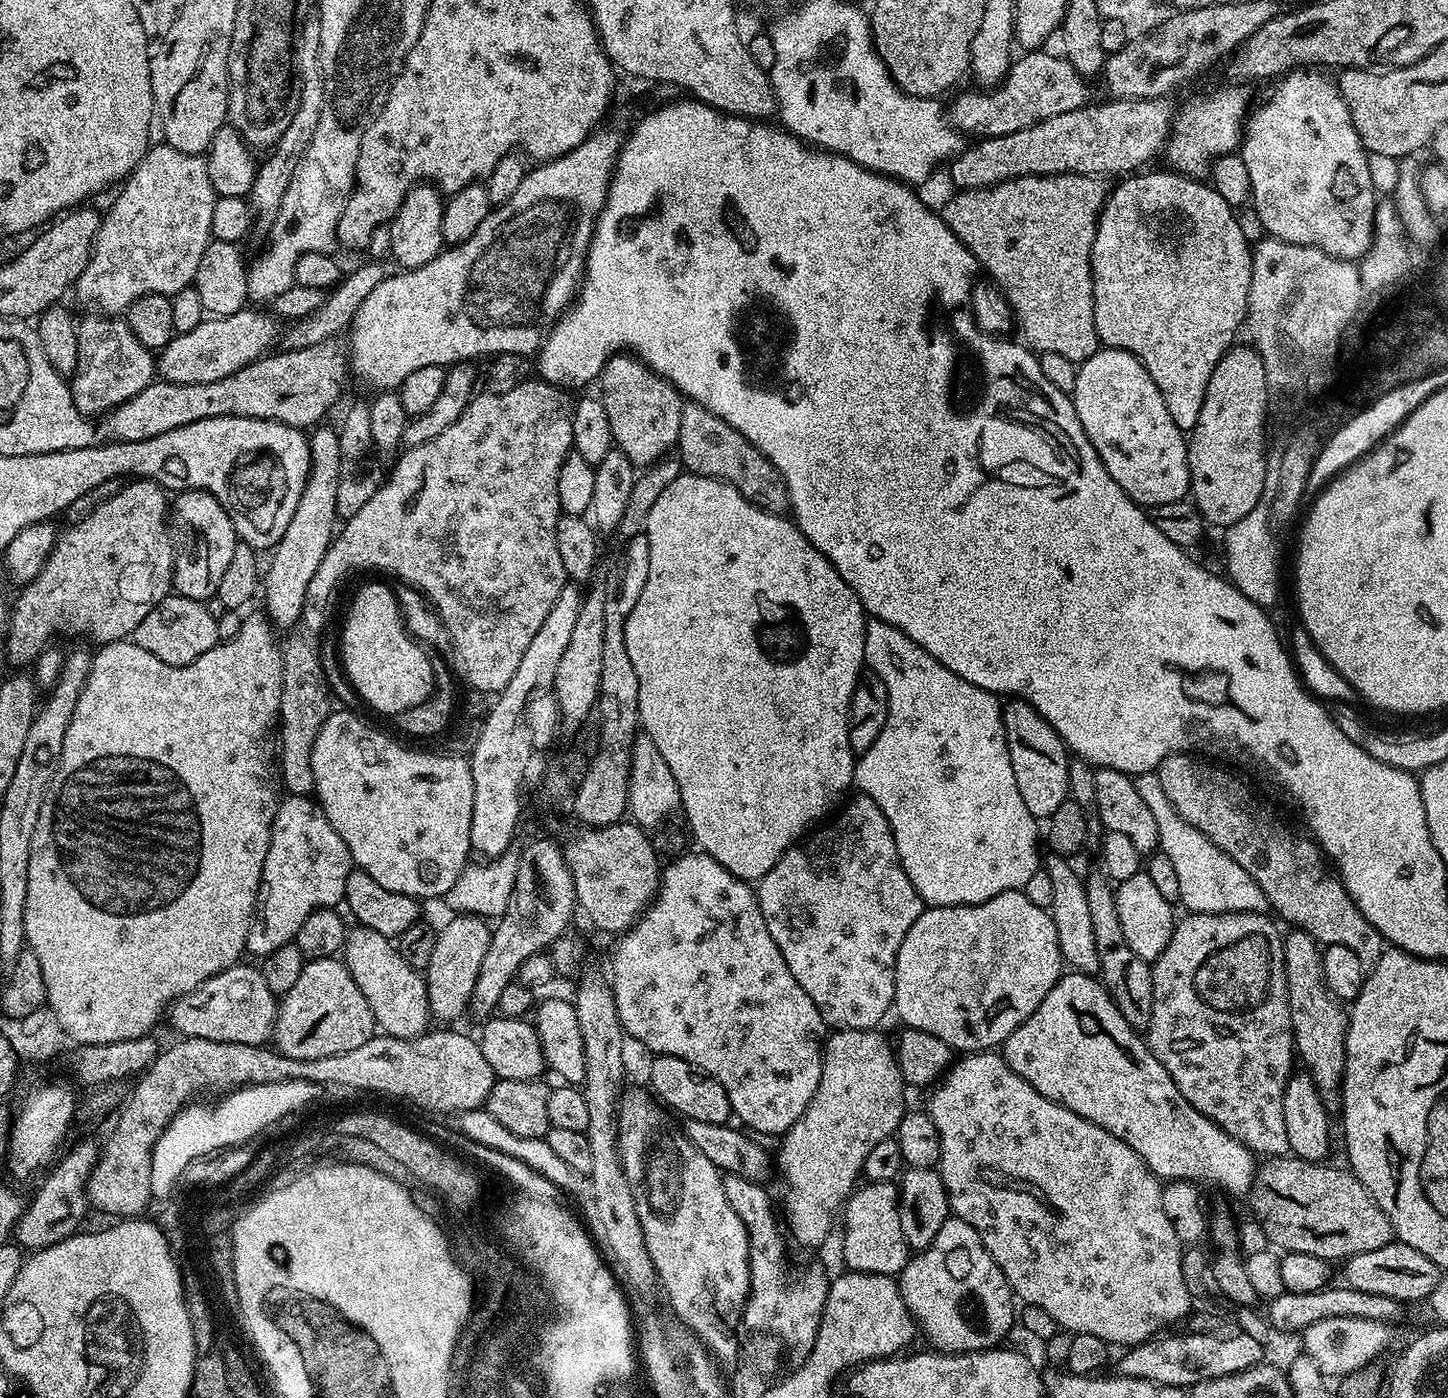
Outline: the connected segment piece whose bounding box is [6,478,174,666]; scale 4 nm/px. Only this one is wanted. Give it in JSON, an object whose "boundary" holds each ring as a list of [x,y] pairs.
{"boundary":[[[143,478],[133,479],[131,482],[125,483],[120,492],[114,494],[106,502],[102,502],[100,506],[88,518],[83,518],[82,522],[65,527],[57,535],[56,544],[50,550],[50,554],[46,558],[46,562],[42,566],[42,570],[36,575],[30,583],[23,585],[10,604],[8,613],[8,634],[6,643],[8,643],[8,660],[12,664],[31,665],[41,651],[48,644],[53,643],[55,632],[64,631],[68,636],[89,636],[96,643],[96,646],[113,644],[119,640],[126,640],[131,637],[132,631],[138,626],[138,622],[142,622],[142,618],[146,618],[146,614],[150,614],[150,610],[154,610],[154,606],[158,606],[158,602],[162,602],[173,591],[172,582],[172,561],[174,559],[174,536],[170,531],[170,496],[165,489],[161,488],[155,480],[145,480]]]}

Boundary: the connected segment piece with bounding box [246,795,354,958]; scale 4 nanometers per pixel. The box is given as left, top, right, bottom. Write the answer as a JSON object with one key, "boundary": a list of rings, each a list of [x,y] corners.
{"boundary":[[[307,795],[281,799],[272,819],[270,846],[264,859],[262,915],[258,926],[248,933],[247,951],[263,958],[278,946],[293,943],[298,930],[302,930],[302,922],[314,910],[336,908],[344,900],[346,878],[352,871],[354,865],[346,842],[338,838],[319,803]]]}

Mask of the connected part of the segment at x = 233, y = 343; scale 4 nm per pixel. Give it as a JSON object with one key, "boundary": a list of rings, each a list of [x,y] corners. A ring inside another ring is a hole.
{"boundary":[[[248,311],[206,318],[194,326],[194,330],[173,336],[172,341],[159,353],[159,375],[171,384],[209,384],[259,360],[273,347],[271,344],[276,339],[276,342],[281,339],[282,329],[275,315]]]}

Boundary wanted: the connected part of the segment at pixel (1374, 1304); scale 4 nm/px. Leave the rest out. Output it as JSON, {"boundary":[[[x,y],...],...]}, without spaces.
{"boundary":[[[1329,1286],[1318,1292],[1283,1292],[1278,1298],[1267,1301],[1266,1317],[1278,1330],[1303,1334],[1314,1322],[1322,1318],[1366,1318],[1383,1324],[1393,1325],[1394,1320],[1403,1314],[1405,1305],[1394,1298],[1385,1298],[1383,1294],[1366,1294],[1347,1286]]]}

